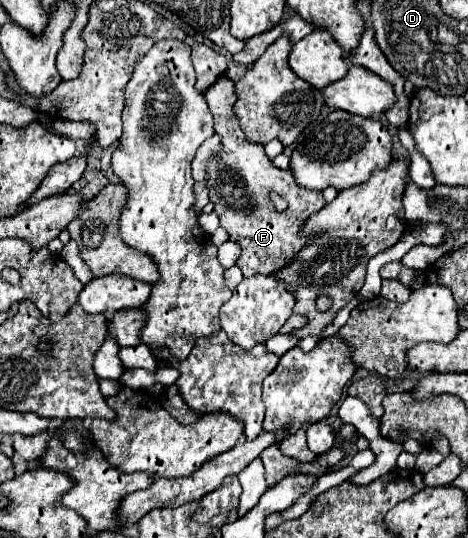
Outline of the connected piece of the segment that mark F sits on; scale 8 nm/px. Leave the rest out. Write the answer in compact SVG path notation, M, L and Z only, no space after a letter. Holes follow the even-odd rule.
M222 75L206 89L206 101L214 115L214 131L222 139L222 151L212 155L206 165L206 187L210 201L214 203L214 211L220 217L220 227L228 231L230 241L236 241L242 247L242 255L236 265L242 269L244 277L276 273L294 261L300 247L310 245L310 239L302 237L300 231L306 219L326 205L326 199L320 191L298 187L290 171L274 167L270 157L264 153L264 145L246 139L232 109L236 103L234 81ZM272 191L288 201L288 211L278 213L274 209L274 203L270 201Z

